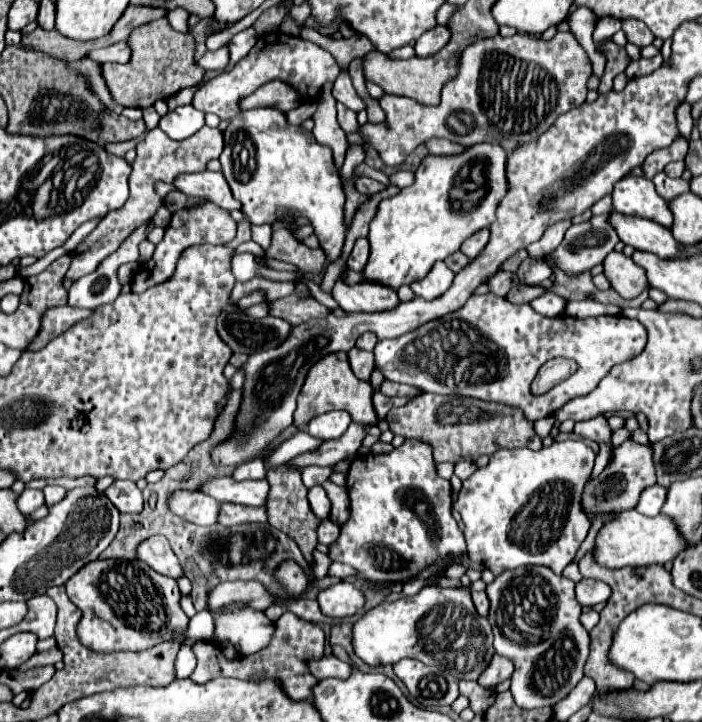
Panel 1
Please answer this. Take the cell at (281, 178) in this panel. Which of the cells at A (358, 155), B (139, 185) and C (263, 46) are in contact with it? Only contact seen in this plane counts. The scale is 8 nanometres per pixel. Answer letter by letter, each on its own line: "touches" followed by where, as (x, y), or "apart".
A: touches (340, 177)
B: touches (223, 144)
C: touches (235, 115)

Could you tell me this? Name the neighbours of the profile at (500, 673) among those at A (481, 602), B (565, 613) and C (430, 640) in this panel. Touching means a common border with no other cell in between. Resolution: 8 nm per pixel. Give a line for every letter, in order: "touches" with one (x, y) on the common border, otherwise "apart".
A: apart
B: touches (508, 659)
C: touches (483, 671)

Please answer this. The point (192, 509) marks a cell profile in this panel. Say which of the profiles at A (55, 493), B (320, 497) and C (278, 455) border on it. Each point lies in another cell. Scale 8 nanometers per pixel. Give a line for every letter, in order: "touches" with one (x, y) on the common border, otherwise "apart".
A: apart
B: apart
C: apart

